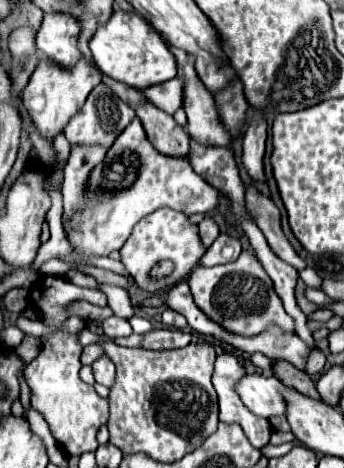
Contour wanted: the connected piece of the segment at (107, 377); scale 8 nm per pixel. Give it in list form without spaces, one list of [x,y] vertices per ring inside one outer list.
[[[101,356],[97,362],[93,362],[93,372],[95,372],[95,380],[107,388],[111,388],[115,384],[115,364],[107,358]]]

